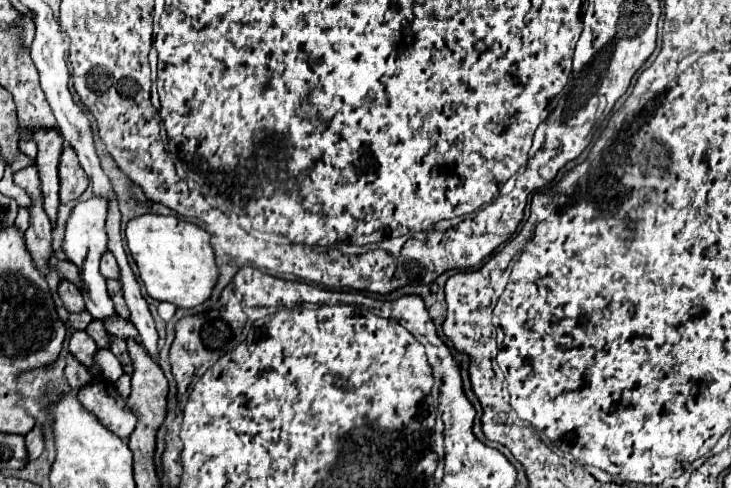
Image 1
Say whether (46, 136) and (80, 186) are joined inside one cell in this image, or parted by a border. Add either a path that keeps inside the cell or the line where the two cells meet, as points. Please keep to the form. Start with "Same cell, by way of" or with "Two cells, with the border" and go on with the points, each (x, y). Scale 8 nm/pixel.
Two cells, with the border (61, 204), (59, 198), (59, 164), (61, 154), (62, 151), (65, 149), (65, 146)

